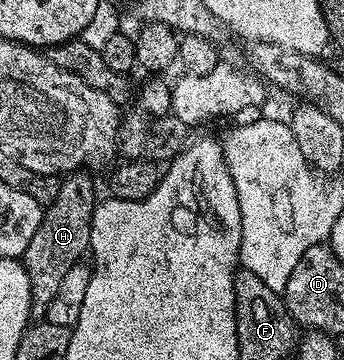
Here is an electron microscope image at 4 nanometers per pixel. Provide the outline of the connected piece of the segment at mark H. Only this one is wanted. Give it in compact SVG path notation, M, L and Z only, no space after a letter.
M79 170L69 173L59 183L56 198L45 205L40 226L36 234L32 234L32 242L28 242L28 250L24 250L20 257L32 286L34 304L30 308L31 317L45 317L48 302L52 302L61 280L67 276L68 270L72 270L74 264L89 253L92 214L96 203L94 180L89 175L93 176L89 171Z

